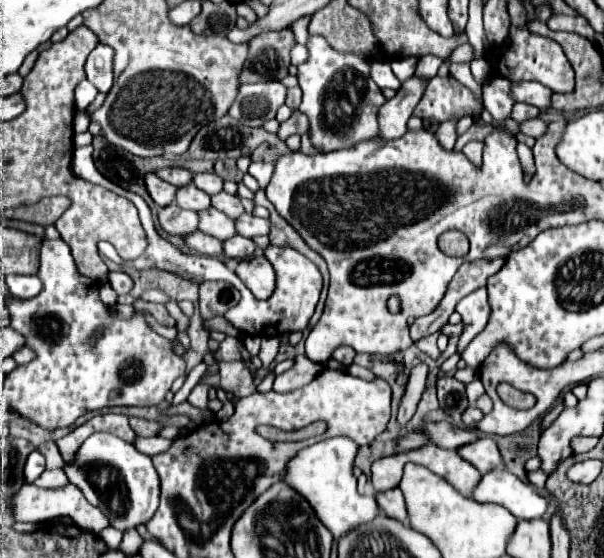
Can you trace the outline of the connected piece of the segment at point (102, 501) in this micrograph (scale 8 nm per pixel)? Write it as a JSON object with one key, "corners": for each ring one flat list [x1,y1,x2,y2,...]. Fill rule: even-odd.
{"corners":[[109,432,91,434,75,452,73,460,65,462,63,470,65,472,45,470,35,480,35,484,45,488,57,488,73,482,81,488,85,498,109,518,111,526,121,532,125,532,127,528,135,528,137,524,145,524,159,506,159,476,151,464,151,458]]}

